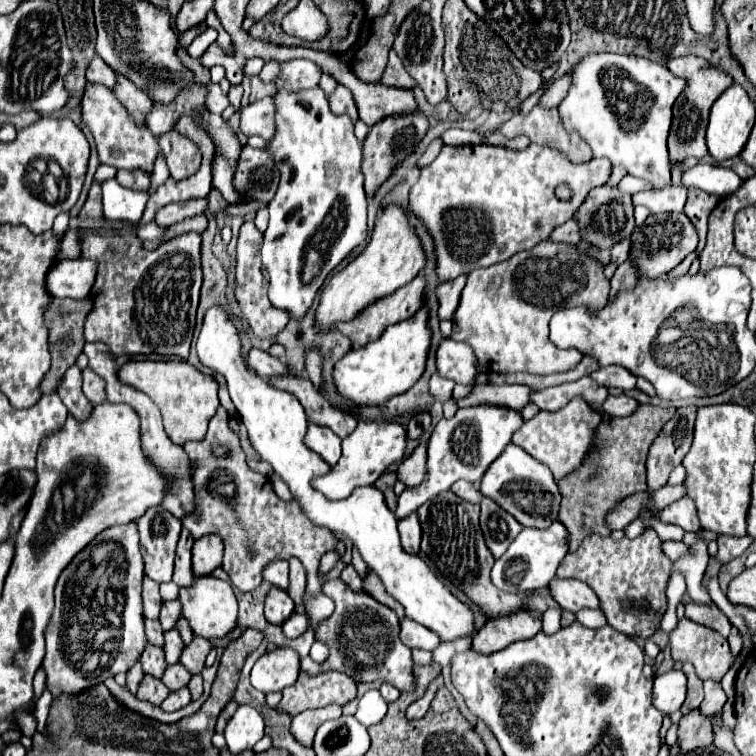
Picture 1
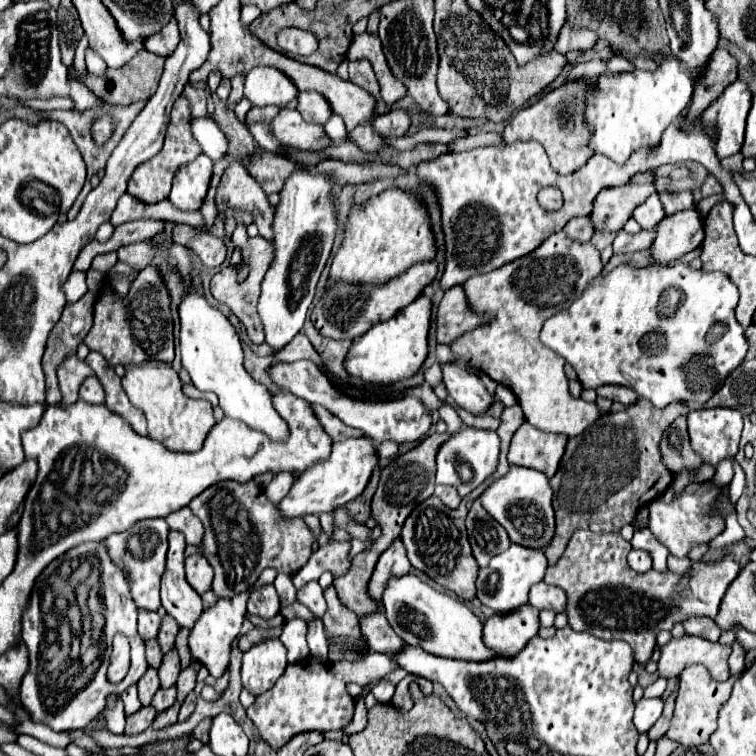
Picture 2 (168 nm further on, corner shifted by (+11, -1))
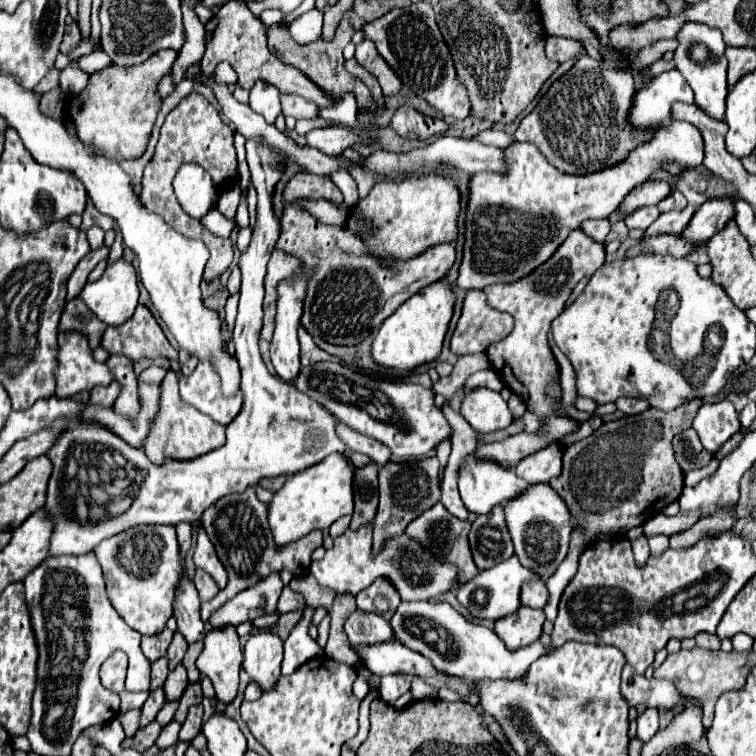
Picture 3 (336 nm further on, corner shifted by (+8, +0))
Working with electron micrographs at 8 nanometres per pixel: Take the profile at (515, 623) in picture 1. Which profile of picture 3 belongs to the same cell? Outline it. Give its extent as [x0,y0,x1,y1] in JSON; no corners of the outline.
[495,607,545,649]

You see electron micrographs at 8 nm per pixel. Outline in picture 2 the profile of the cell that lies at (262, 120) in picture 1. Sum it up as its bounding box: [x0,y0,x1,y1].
[272,108,334,150]

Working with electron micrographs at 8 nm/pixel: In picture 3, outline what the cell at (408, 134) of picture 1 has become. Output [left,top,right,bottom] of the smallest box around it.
[389,105,447,139]

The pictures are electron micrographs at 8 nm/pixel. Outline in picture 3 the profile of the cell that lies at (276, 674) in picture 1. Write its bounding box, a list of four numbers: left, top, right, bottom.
[243,631,283,691]

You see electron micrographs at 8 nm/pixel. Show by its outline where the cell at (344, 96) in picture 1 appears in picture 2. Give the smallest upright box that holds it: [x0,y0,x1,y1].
[296,92,332,124]

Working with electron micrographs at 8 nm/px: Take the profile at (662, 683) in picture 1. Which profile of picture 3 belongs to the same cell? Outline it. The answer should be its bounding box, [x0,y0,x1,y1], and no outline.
[637,709,659,741]

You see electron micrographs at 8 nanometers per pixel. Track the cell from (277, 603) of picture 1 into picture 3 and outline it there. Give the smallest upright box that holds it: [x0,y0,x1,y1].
[209,573,283,627]

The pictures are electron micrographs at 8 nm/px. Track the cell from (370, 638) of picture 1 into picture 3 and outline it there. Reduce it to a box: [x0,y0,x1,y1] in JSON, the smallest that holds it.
[277,587,305,613]

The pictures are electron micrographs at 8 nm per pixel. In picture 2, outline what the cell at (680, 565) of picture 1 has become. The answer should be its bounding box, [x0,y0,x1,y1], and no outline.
[648,484,726,558]

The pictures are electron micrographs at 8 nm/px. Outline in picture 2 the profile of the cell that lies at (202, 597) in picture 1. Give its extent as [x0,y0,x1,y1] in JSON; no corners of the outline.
[190,568,276,678]

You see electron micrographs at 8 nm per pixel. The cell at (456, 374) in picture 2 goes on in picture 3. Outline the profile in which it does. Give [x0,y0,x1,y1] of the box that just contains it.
[461,387,513,433]

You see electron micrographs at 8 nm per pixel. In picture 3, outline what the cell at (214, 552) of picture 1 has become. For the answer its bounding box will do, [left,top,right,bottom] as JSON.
[193,569,219,601]

